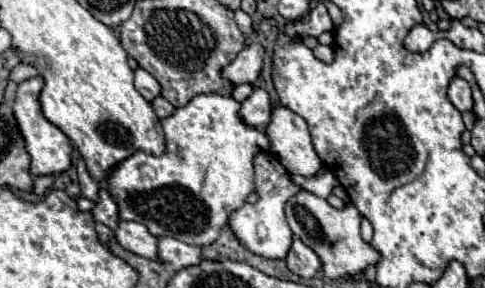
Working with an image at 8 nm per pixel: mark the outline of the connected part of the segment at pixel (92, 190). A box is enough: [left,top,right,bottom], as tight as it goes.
[76,158,100,202]

